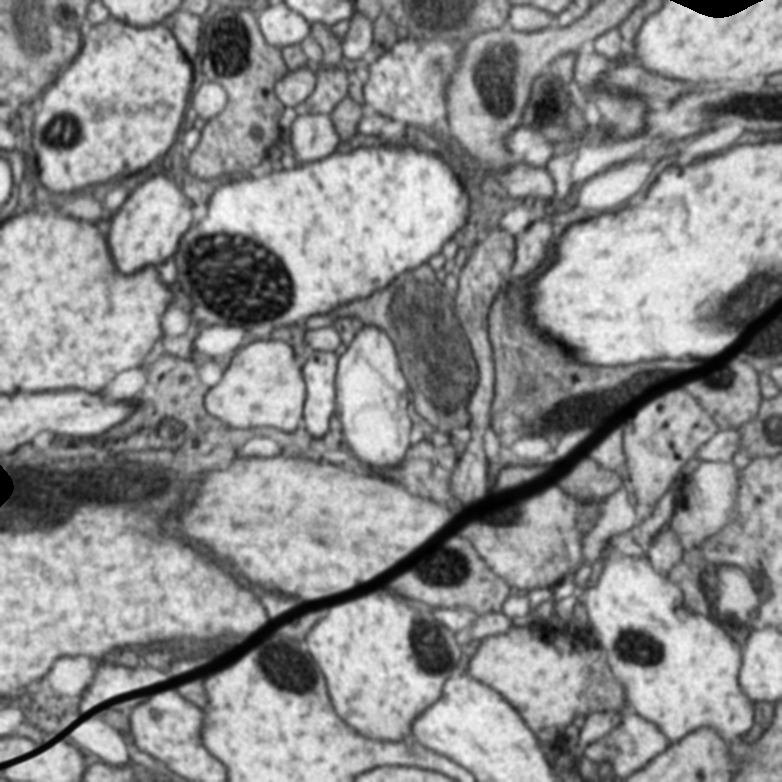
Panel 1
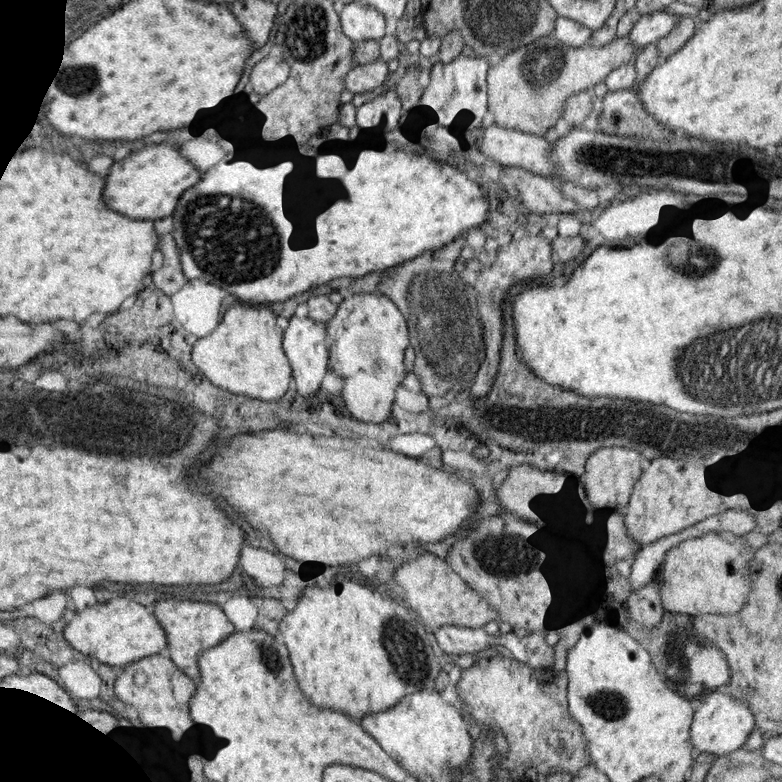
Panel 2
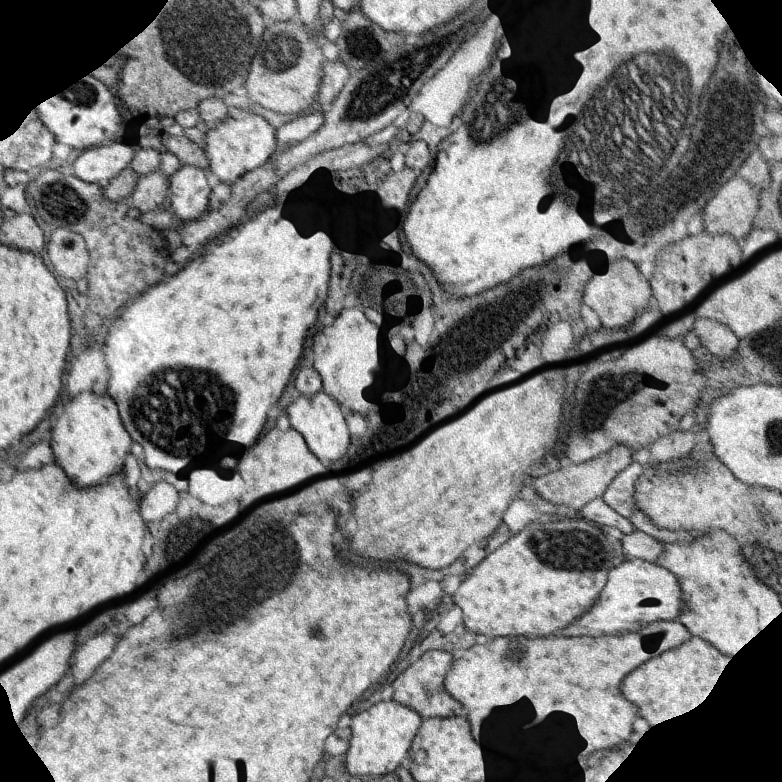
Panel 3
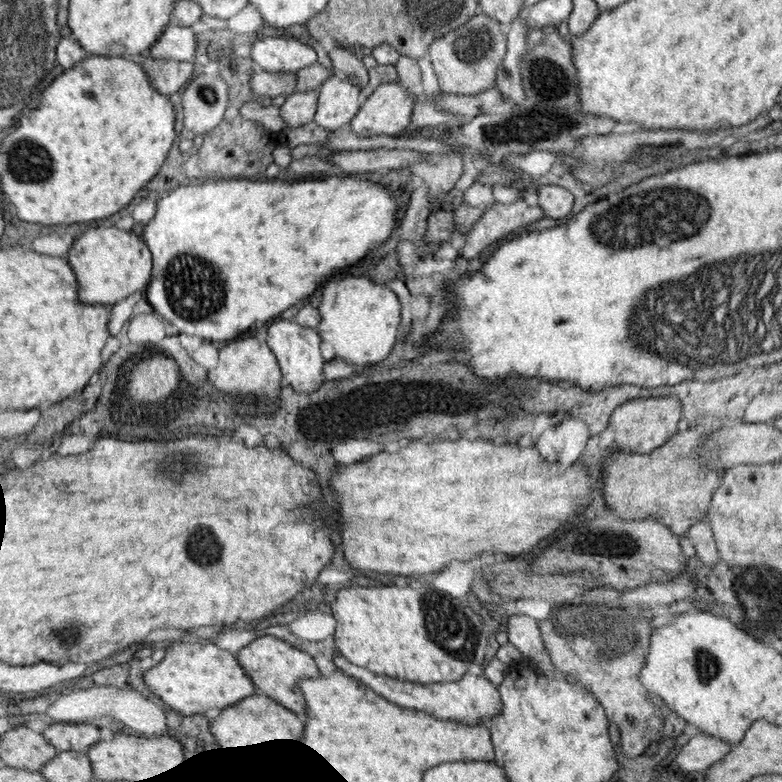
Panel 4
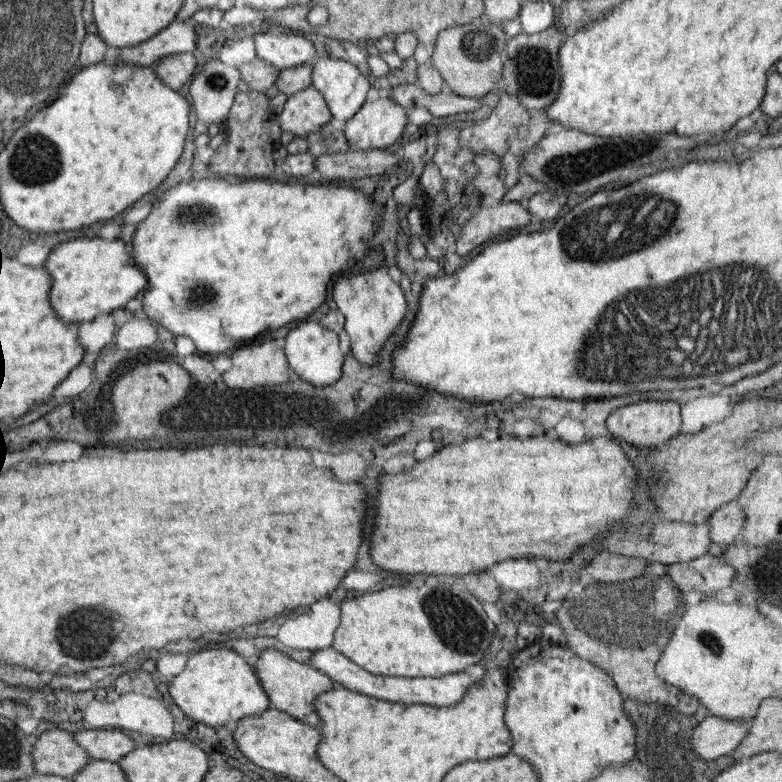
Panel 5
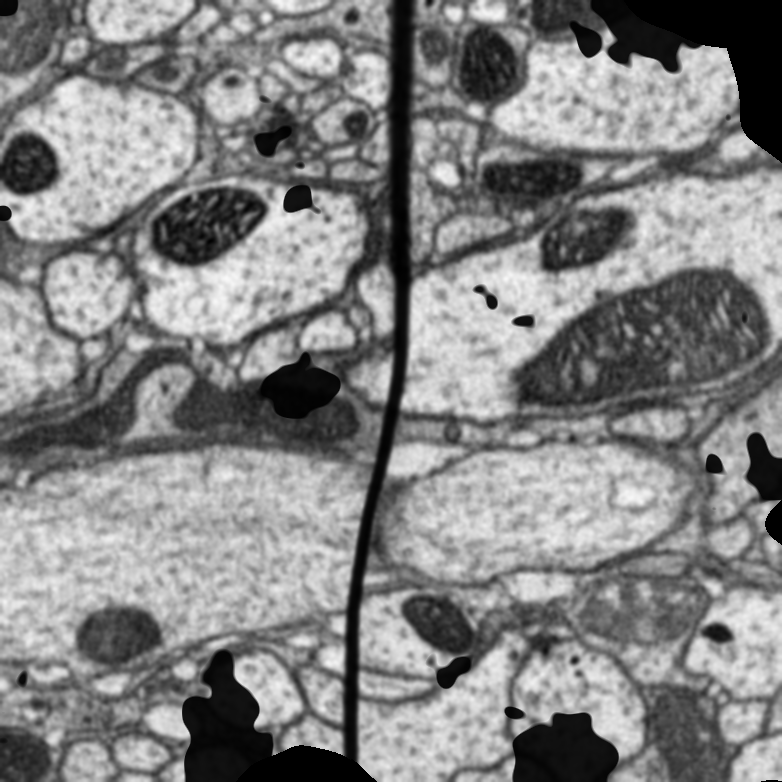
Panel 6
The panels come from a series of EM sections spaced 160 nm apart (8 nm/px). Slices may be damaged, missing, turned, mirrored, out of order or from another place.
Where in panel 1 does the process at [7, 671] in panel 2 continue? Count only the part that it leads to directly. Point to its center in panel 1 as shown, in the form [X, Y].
[9, 751]

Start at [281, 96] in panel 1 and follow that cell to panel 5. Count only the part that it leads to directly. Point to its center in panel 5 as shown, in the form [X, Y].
[303, 113]

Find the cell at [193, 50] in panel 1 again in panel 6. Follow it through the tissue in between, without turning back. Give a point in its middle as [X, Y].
[168, 76]

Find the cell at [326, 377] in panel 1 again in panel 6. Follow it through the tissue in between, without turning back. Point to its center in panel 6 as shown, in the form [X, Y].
[330, 333]

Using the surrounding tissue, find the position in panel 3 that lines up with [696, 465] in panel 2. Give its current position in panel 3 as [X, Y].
[672, 244]

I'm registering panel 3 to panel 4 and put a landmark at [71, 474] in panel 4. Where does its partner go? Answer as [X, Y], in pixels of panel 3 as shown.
[157, 637]

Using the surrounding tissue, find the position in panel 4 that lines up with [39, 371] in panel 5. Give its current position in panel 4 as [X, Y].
[56, 368]

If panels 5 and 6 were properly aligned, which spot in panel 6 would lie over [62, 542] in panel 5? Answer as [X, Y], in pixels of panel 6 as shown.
[71, 546]

